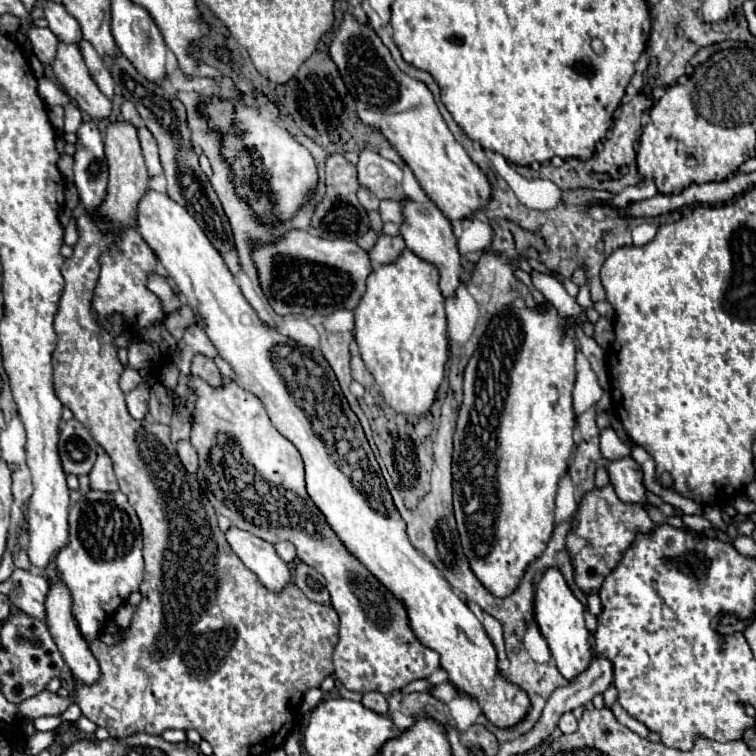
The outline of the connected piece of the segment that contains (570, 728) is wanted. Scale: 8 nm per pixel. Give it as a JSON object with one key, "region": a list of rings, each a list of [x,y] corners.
{"region":[[[568,711],[568,713],[564,713],[564,715],[560,717],[558,729],[560,729],[562,733],[574,733],[574,731],[578,729],[578,721],[576,721],[576,717],[574,717],[570,711]]]}

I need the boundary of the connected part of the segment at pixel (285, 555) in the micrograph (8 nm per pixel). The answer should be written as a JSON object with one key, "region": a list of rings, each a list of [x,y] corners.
{"region":[[[288,541],[274,543],[274,549],[276,549],[276,553],[278,553],[286,563],[292,563],[292,561],[296,559],[296,549],[294,549],[294,545],[288,543]]]}

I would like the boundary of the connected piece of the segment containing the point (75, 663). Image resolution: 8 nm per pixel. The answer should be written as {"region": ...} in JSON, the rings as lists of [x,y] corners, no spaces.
{"region":[[[52,565],[52,571],[54,571],[54,577],[50,579],[50,587],[48,587],[48,593],[46,593],[46,601],[44,601],[44,607],[46,607],[46,623],[48,623],[48,629],[50,629],[50,635],[62,655],[62,659],[66,661],[66,665],[70,667],[74,679],[82,685],[94,685],[100,677],[102,677],[102,671],[100,671],[100,665],[96,661],[96,657],[92,655],[90,647],[88,647],[88,641],[82,637],[80,629],[78,629],[78,623],[72,615],[72,593],[70,589],[64,585],[64,581],[60,579],[60,573],[58,569]]]}

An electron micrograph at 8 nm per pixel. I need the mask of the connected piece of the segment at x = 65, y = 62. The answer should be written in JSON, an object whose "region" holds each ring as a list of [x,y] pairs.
{"region":[[[58,45],[58,53],[52,67],[68,95],[76,99],[78,107],[84,109],[92,119],[106,119],[110,115],[110,99],[100,93],[98,85],[94,83],[84,65],[80,51],[74,45]]]}

